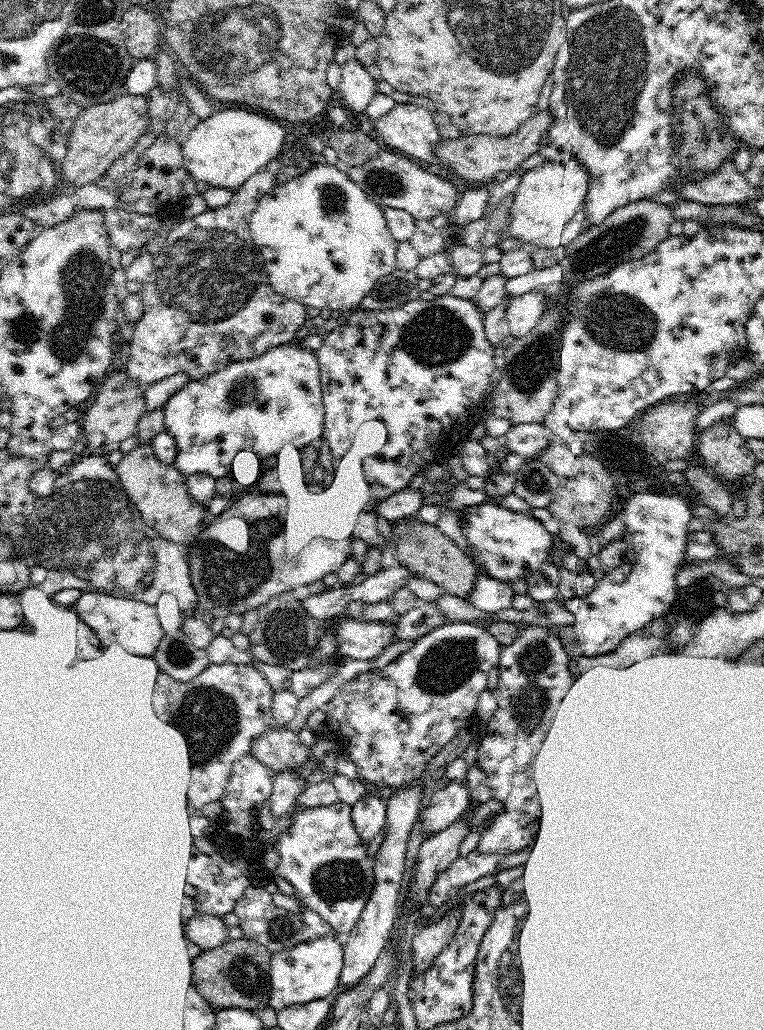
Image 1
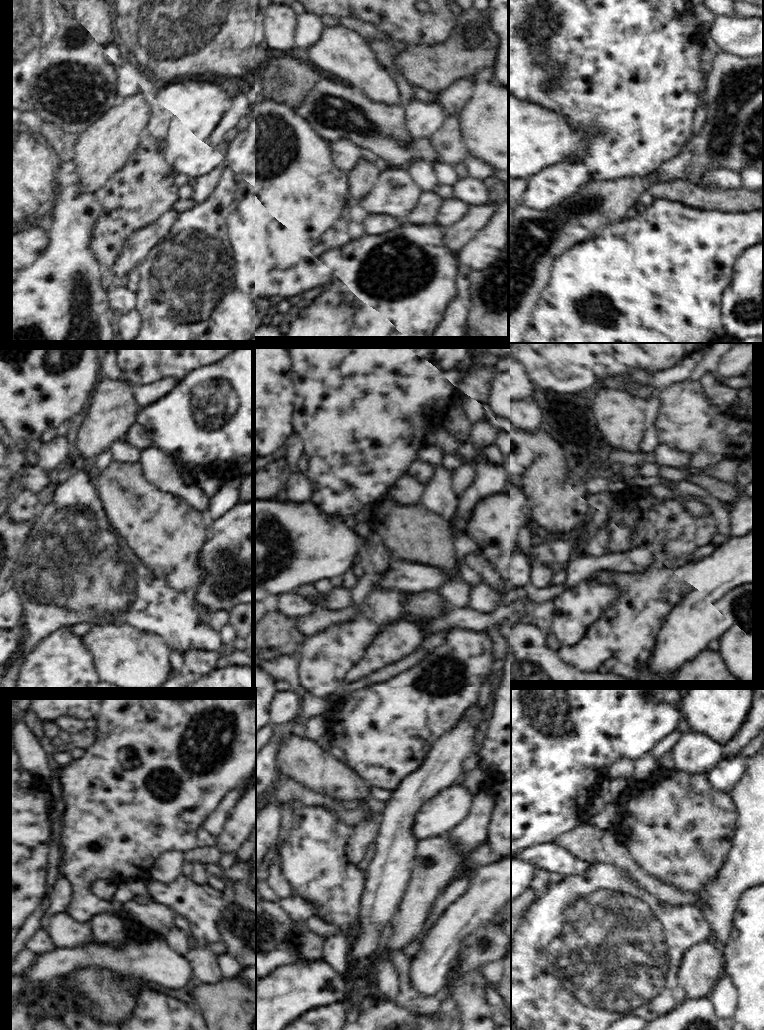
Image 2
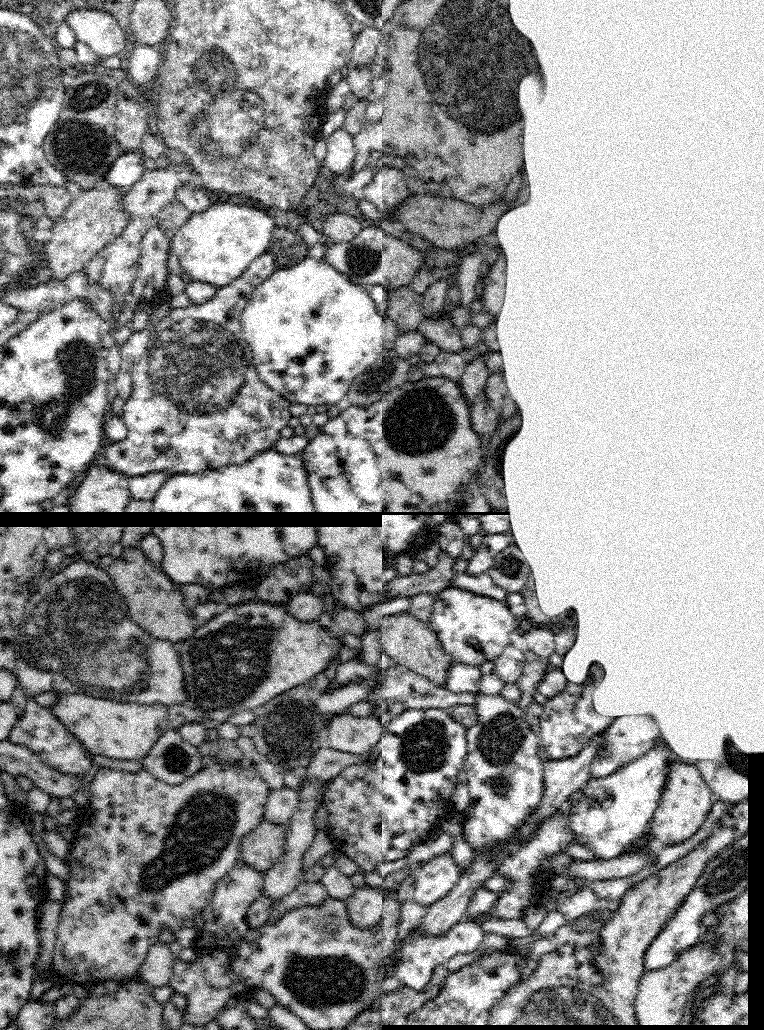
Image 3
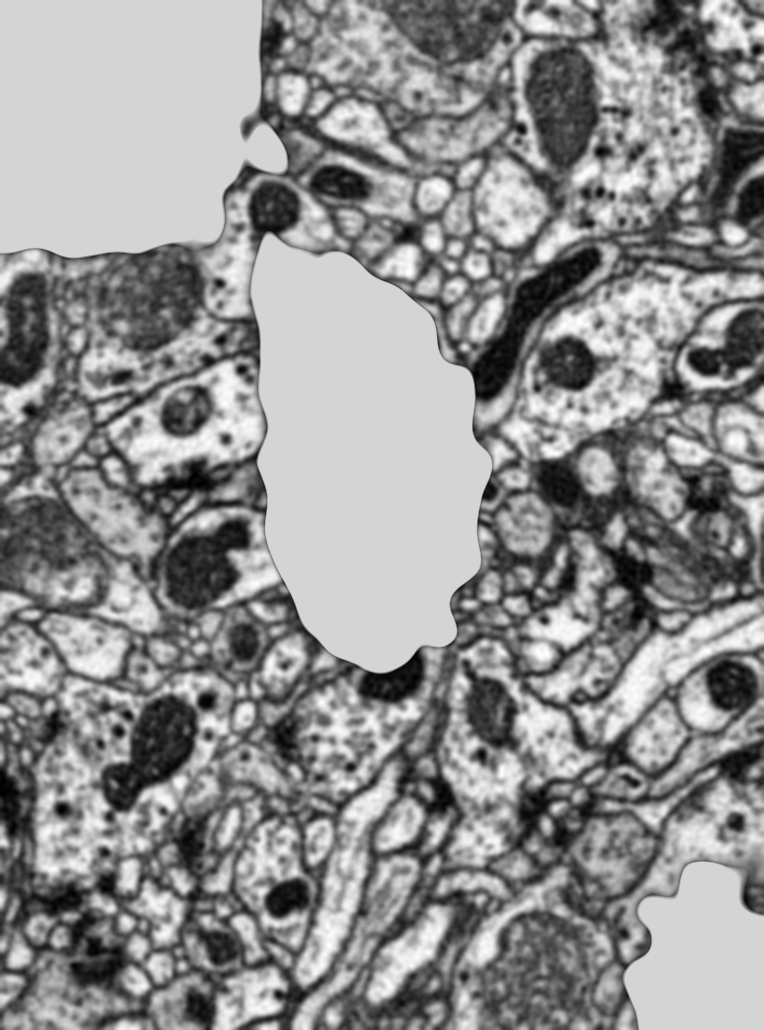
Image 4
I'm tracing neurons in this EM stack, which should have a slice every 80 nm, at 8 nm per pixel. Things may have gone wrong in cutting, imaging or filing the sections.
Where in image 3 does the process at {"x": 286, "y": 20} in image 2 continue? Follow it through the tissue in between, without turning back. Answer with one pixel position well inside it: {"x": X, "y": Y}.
{"x": 340, "y": 152}

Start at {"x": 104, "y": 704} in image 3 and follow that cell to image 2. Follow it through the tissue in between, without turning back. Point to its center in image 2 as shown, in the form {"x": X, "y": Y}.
{"x": 125, "y": 657}

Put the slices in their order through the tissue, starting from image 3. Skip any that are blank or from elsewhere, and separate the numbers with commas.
3, 1, 4, 2

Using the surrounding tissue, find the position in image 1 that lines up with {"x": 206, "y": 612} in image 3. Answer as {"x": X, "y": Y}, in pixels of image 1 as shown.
{"x": 211, "y": 506}

